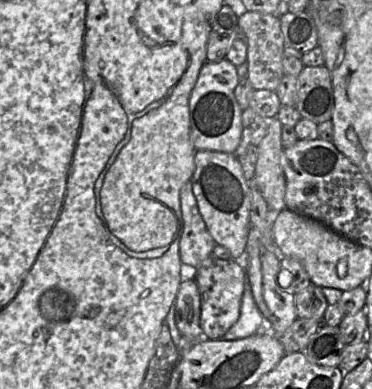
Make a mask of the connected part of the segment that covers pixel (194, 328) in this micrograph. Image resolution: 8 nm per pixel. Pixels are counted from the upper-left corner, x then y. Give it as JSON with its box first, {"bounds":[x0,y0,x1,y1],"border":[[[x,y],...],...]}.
{"bounds":[175,278,209,342],"border":[[[194,278],[181,281],[176,295],[175,323],[181,336],[194,342],[209,340],[200,327],[200,295]]]}

